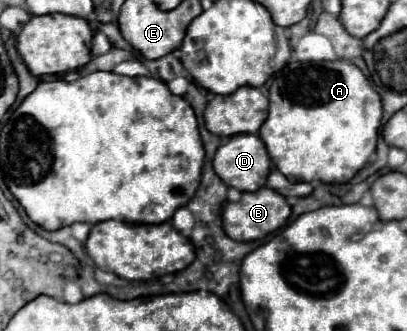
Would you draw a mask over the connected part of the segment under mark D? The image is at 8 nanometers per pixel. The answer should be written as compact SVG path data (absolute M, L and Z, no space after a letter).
M241 134L227 138L219 146L213 168L227 186L241 192L255 192L265 186L271 160L257 134Z

